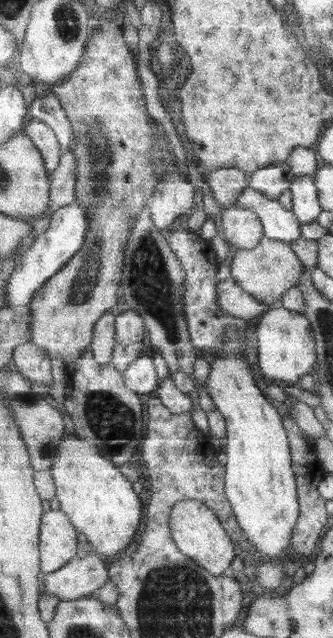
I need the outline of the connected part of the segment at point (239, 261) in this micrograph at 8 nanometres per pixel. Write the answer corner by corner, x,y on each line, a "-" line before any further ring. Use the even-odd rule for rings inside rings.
263,236
258,247
252,251
238,249
231,263
231,274
238,284
252,293
258,300
275,308
291,288
299,286
300,279
305,271
304,263
295,254
295,250
284,242

